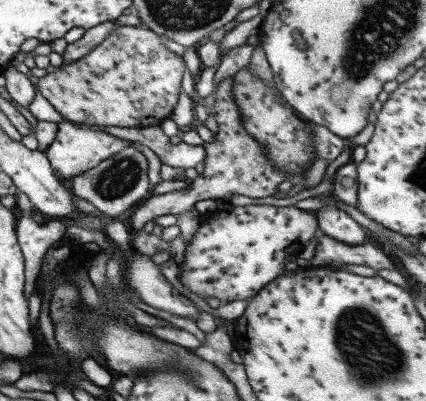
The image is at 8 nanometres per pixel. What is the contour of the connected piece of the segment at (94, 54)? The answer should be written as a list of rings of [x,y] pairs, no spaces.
[[[119,26],[95,45],[84,57],[57,67],[56,71],[38,77],[41,96],[69,122],[113,127],[159,126],[167,118],[179,97],[179,86],[185,66],[181,56],[171,53],[160,43],[160,37],[139,26]]]

